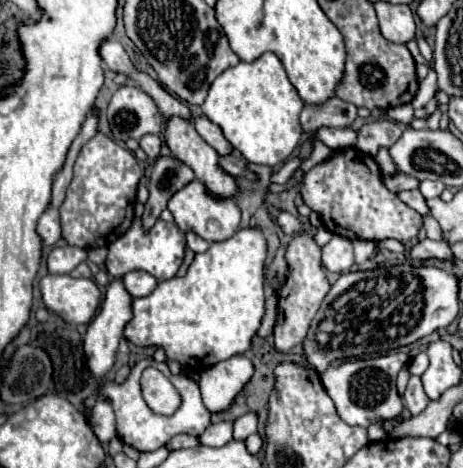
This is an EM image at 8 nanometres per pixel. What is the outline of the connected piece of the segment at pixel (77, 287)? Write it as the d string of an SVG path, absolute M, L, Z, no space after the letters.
M45 275L39 281L39 289L41 289L41 297L43 297L45 307L49 311L57 313L63 321L75 323L75 325L89 323L101 303L101 291L93 279L83 279L83 277L75 279L71 275Z

